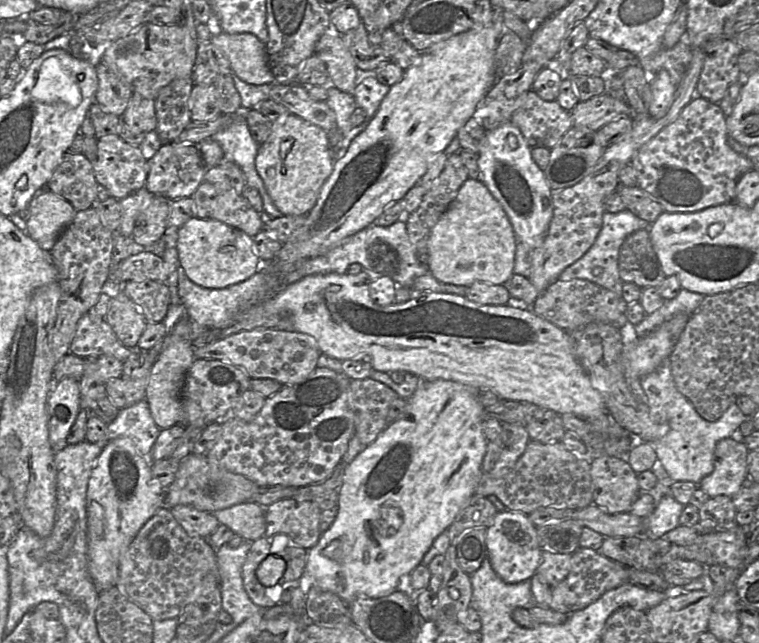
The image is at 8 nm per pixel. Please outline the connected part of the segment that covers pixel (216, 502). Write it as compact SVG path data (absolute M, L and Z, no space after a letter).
M191 453L180 461L175 480L165 489L165 506L173 508L186 505L201 511L215 512L244 502L252 502L253 496L261 489L245 476L210 463L207 455Z

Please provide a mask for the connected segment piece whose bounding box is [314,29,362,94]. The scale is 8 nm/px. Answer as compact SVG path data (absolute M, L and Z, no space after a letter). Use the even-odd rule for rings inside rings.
M332 29L324 33L315 46L316 54L326 65L331 85L339 90L352 93L361 78L354 59L344 44L342 35Z

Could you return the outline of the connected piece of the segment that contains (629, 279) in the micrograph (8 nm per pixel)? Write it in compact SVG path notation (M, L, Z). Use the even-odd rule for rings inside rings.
M649 229L637 230L626 237L619 251L618 272L624 283L634 283L640 288L657 288L664 281L666 276L653 249Z

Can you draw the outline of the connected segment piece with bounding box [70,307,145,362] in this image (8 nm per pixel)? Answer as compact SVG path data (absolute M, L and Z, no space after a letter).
M93 307L88 312L86 312L78 321L76 333L70 345L70 352L73 353L74 355L77 355L83 358L96 358L99 356L113 356L121 360L122 362L126 360L127 358L129 358L129 356L134 353L142 354L142 360L143 360L143 354L145 353L138 348L138 345L134 348L129 348L123 345L121 341L118 339L118 337L116 336L112 327L105 320L105 317L103 318L100 315L98 315L94 311Z

